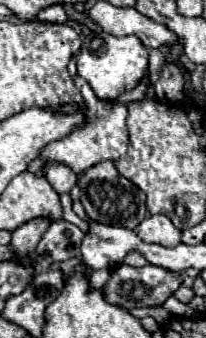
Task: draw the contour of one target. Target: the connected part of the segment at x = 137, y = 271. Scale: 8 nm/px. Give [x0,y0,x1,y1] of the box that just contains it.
[104,264,182,310]

